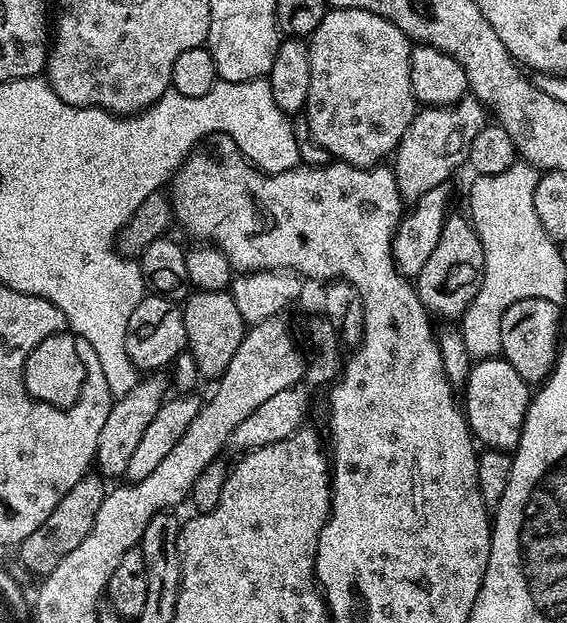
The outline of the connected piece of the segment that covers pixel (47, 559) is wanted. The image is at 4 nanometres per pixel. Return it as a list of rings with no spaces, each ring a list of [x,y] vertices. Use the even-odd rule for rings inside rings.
[[[98,474],[83,475],[81,481],[77,481],[77,485],[73,485],[73,489],[65,493],[65,497],[61,497],[57,509],[49,513],[49,517],[41,526],[33,529],[33,533],[29,533],[29,537],[25,537],[25,541],[18,544],[19,559],[33,574],[38,577],[50,574],[77,545],[81,544],[81,541],[84,541],[93,527],[97,511],[101,508],[105,496],[102,482],[104,483],[104,480]]]

